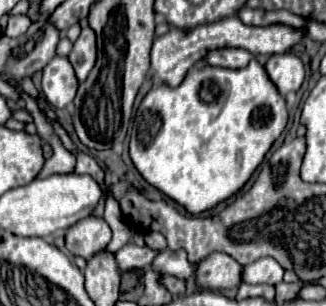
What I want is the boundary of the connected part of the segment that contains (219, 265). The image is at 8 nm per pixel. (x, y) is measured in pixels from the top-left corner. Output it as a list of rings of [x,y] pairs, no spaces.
[[[215,252],[197,266],[197,284],[211,290],[237,288],[241,284],[243,266],[229,254]]]

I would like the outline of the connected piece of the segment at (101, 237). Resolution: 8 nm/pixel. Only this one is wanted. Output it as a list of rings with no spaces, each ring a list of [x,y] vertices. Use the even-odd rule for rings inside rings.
[[[89,216],[65,232],[65,242],[71,254],[87,260],[95,250],[103,250],[111,242],[111,228],[103,218]]]

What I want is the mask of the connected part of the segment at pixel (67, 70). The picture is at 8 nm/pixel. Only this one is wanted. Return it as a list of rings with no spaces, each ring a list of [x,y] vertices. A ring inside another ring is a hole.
[[[55,56],[43,68],[43,86],[41,92],[45,100],[55,108],[67,108],[77,92],[77,76],[67,58]]]

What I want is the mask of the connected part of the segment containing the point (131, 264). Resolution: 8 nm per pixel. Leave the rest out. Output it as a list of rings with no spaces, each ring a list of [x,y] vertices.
[[[125,244],[121,250],[115,252],[115,258],[119,262],[119,270],[127,272],[127,270],[143,270],[147,268],[153,258],[159,254],[159,250],[145,246],[135,246],[135,244]]]

